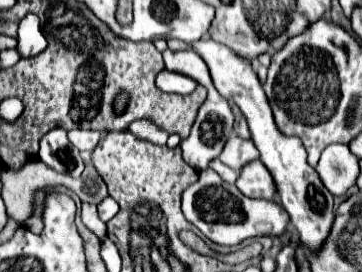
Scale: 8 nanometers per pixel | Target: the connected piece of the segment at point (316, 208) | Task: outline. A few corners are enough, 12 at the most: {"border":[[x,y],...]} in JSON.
{"border":[[194,41],[218,93],[248,119],[280,203],[312,253],[334,223],[334,197],[298,137],[274,125],[250,65]]}

